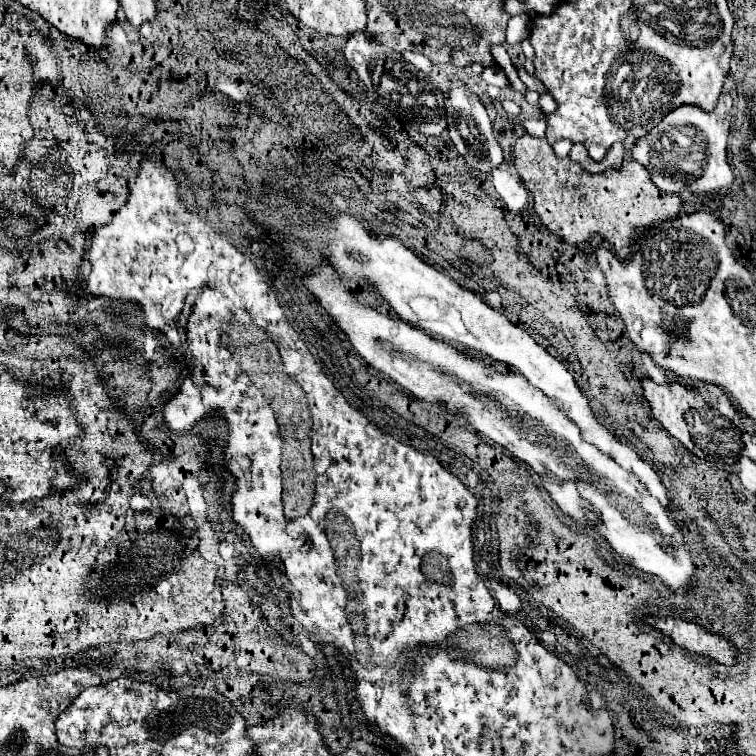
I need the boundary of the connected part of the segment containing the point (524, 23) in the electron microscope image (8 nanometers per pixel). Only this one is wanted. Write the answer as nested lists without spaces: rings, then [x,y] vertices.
[[[522,14],[522,16],[512,16],[510,22],[508,22],[508,44],[510,46],[516,46],[520,44],[522,40],[526,40],[530,36],[530,20]]]

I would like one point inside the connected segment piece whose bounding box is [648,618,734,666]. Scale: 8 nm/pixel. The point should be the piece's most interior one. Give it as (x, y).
(688, 635)

